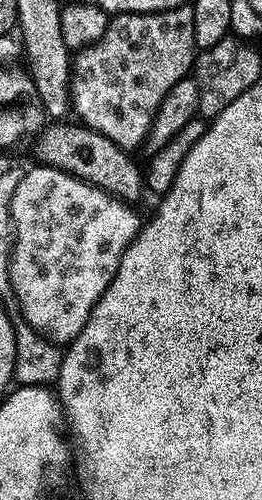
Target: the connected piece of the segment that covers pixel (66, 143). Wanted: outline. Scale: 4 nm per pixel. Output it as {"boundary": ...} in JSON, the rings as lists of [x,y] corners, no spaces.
{"boundary":[[[57,120],[46,125],[36,143],[37,154],[46,166],[53,166],[64,174],[74,174],[79,180],[90,182],[107,192],[112,198],[121,202],[137,204],[141,197],[146,197],[147,187],[142,167],[137,167],[134,155],[121,146],[116,146],[107,136],[95,132],[89,126],[76,124],[71,126],[69,121]]]}

